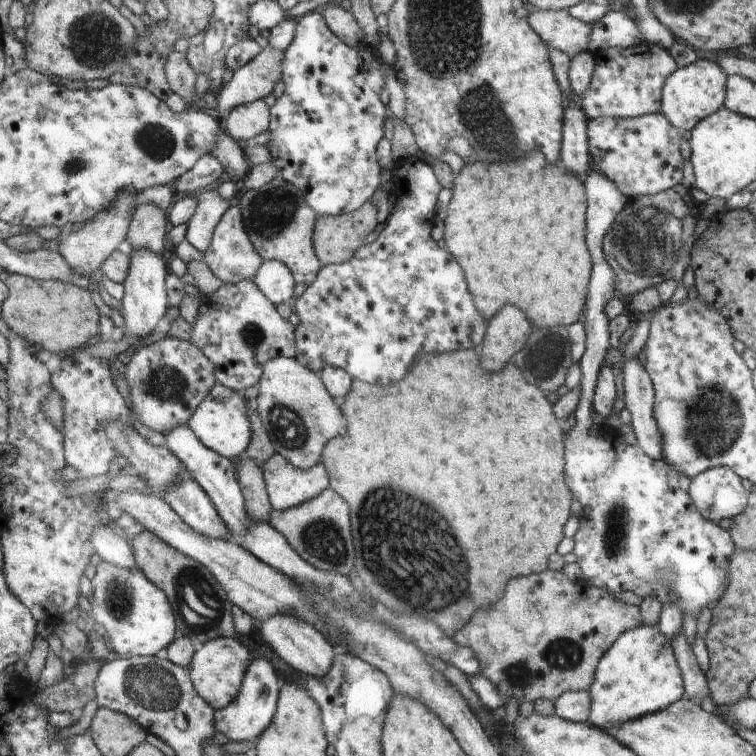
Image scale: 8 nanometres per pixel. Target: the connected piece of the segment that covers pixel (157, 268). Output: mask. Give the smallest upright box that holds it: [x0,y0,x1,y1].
[122,249,171,339]

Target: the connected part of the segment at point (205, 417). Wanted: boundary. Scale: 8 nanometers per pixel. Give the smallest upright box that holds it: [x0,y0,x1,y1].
[189,383,253,461]

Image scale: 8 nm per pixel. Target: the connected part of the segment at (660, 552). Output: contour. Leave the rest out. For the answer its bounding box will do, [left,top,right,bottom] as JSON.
[565,168,738,618]

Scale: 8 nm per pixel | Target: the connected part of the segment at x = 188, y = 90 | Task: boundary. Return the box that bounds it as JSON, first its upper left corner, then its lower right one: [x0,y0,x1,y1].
[166,50,202,106]

